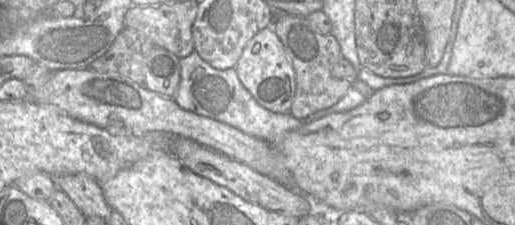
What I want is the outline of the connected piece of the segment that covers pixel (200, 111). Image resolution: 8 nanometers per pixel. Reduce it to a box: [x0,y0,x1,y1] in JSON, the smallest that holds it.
[172,50,366,146]

